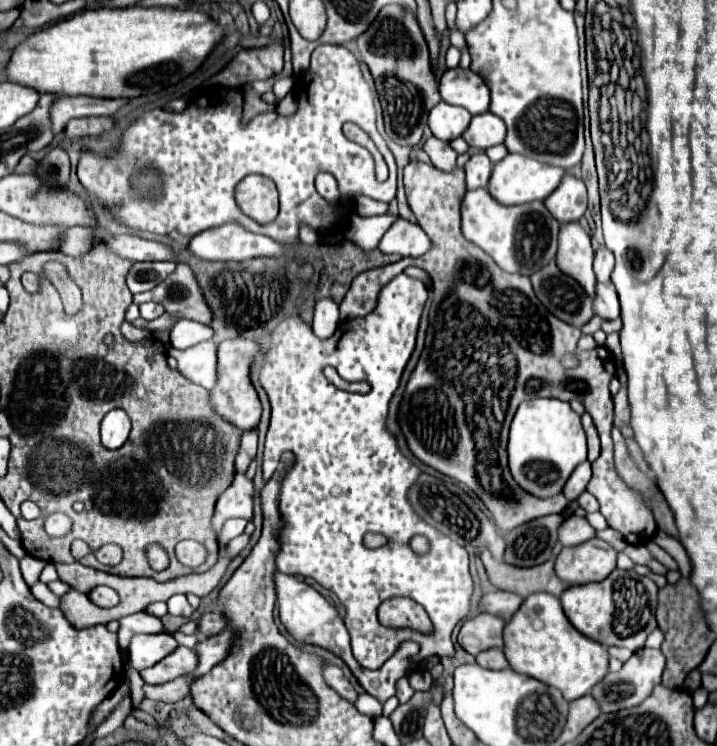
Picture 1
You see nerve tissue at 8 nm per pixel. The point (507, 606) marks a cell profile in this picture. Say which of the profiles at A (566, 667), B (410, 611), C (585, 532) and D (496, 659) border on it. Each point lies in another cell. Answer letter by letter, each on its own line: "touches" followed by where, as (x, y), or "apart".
A: touches (516, 611)
B: apart
C: apart
D: apart

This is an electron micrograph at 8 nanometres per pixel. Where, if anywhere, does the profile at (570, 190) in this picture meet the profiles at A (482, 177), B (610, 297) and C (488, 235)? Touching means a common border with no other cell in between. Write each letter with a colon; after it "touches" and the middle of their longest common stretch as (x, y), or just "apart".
A: apart
B: apart
C: touches (550, 212)

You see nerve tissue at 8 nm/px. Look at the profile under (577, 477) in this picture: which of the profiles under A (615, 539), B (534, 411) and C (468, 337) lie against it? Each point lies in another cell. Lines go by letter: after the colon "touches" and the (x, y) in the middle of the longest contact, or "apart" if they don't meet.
A: apart
B: touches (572, 472)
C: touches (589, 480)

